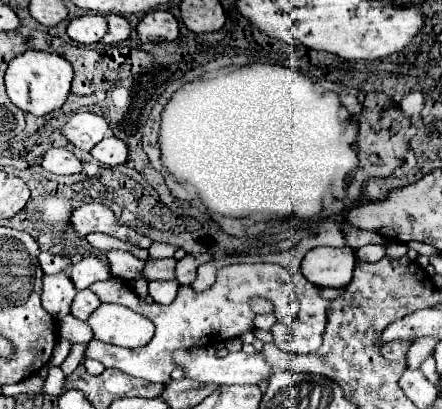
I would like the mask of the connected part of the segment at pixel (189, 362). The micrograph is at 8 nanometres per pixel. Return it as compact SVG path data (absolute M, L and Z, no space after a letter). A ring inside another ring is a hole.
M213 346L175 352L175 362L185 368L187 378L211 382L211 384L255 384L257 386L261 382L267 382L275 374L275 368L265 360L265 356L261 352L255 352L255 354L233 352L233 354L227 354L225 358L217 358Z

